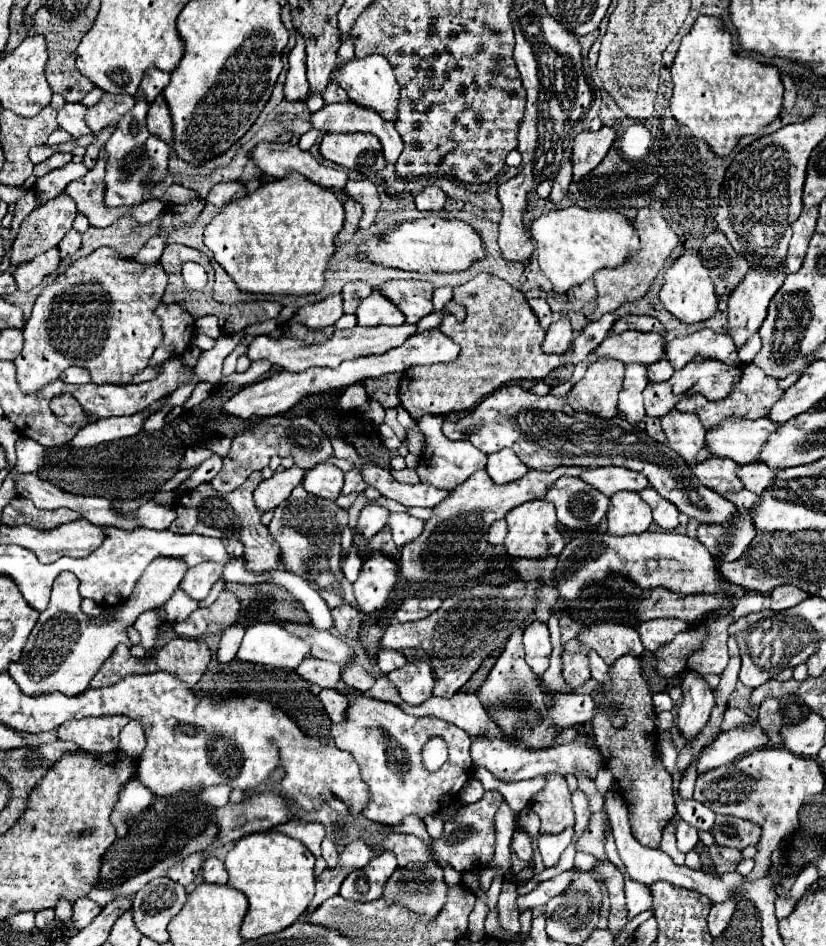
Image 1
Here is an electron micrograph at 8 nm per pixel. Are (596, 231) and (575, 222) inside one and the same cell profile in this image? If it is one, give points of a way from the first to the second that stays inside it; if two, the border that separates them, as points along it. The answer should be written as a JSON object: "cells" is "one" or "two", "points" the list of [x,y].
{"cells":"one","points":[[586,228]]}

